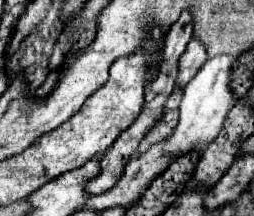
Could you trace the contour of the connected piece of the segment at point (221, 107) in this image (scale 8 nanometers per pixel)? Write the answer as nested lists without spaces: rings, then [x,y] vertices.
[[[217,55],[205,61],[205,65],[199,69],[199,73],[187,83],[183,89],[183,101],[181,101],[181,117],[179,125],[171,133],[165,153],[177,155],[177,153],[189,153],[193,149],[205,149],[213,137],[219,135],[223,121],[229,113],[229,109],[235,105],[233,89],[231,89],[231,65],[235,63],[237,55]]]

